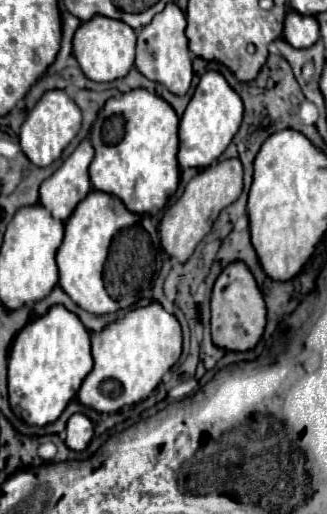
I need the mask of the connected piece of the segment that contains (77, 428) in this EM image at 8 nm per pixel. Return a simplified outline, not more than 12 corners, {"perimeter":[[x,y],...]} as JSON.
{"perimeter":[[73,414],[67,422],[67,448],[81,452],[93,438],[91,420]]}

